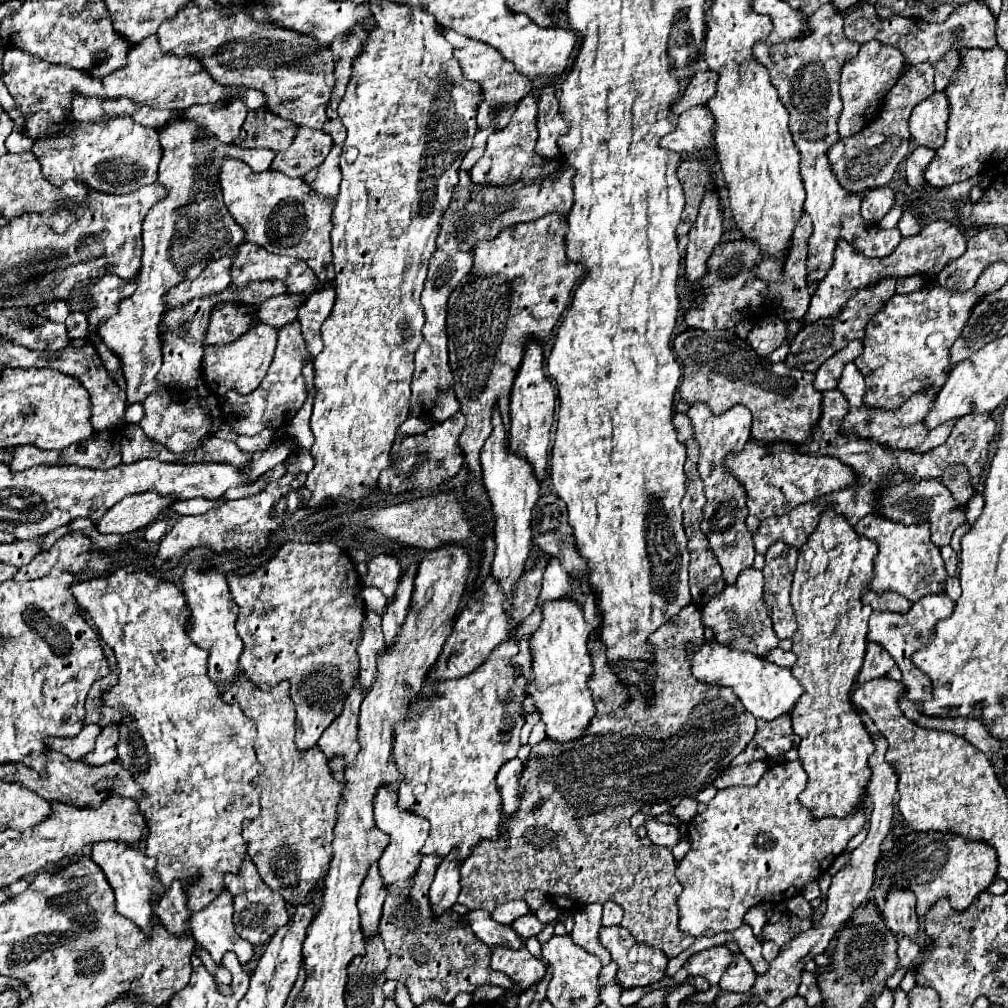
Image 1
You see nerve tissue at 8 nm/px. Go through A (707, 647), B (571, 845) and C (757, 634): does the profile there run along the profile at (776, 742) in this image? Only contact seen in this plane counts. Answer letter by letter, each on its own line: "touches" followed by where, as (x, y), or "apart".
A: touches (774, 718)
B: touches (744, 750)
C: apart

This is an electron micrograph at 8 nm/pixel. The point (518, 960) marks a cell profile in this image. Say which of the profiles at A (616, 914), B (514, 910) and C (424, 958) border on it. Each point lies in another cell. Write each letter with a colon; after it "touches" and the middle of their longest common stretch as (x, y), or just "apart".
A: apart
B: apart
C: touches (499, 970)

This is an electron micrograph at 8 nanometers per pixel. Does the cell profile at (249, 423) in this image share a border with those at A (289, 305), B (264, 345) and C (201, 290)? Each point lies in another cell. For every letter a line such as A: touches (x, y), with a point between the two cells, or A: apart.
A: touches (286, 324)
B: touches (264, 374)
C: apart

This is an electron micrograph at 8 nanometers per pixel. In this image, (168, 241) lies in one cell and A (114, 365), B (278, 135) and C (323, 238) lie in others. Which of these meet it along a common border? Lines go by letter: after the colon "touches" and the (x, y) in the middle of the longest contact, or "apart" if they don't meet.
A: touches (113, 352)
B: touches (255, 147)
C: touches (221, 191)

